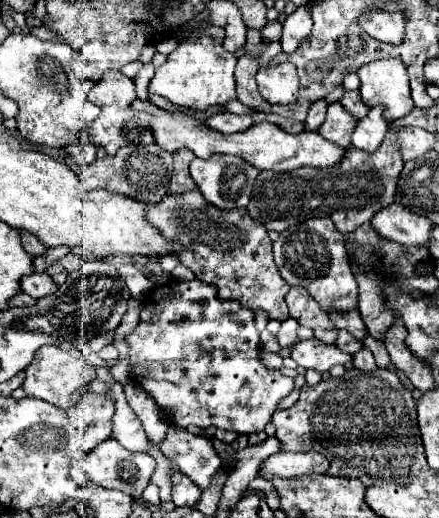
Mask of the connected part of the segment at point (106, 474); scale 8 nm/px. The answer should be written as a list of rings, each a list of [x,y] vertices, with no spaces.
[[[110,437],[108,441],[104,441],[96,449],[92,449],[88,453],[88,457],[84,457],[82,469],[88,473],[88,477],[94,483],[98,483],[106,489],[118,489],[122,493],[132,495],[134,499],[140,499],[144,487],[148,485],[148,479],[152,477],[152,473],[156,469],[156,461],[148,453],[134,453],[134,451],[124,449],[116,439]]]

